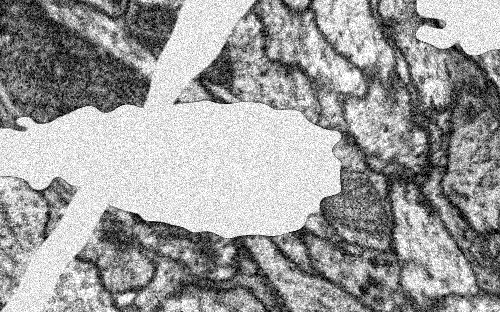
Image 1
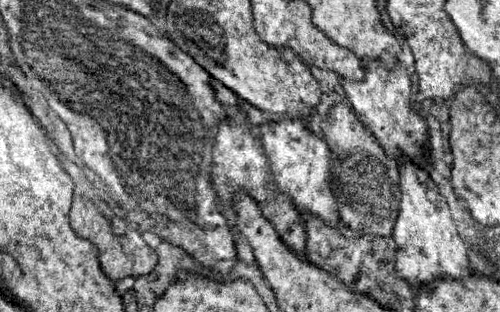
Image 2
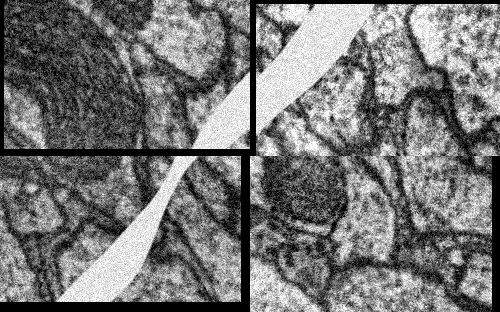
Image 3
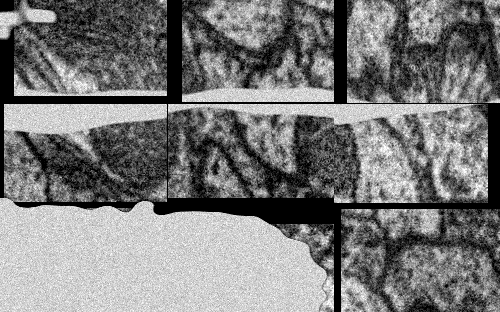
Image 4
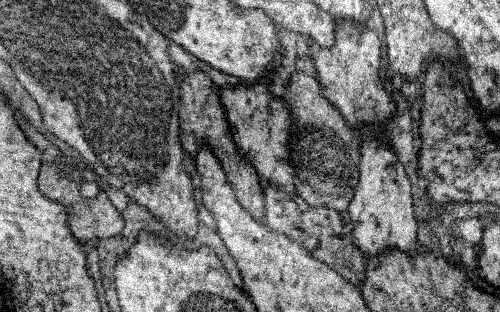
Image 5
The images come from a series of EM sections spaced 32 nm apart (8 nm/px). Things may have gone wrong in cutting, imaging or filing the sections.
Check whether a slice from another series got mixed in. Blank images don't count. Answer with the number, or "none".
none

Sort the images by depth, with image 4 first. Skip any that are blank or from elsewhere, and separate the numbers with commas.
4, 3, 5, 2, 1

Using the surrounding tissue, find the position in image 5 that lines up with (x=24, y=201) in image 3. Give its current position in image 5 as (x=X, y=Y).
(x=85, y=204)

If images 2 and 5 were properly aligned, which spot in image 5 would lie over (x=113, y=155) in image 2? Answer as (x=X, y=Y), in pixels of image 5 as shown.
(x=85, y=126)

